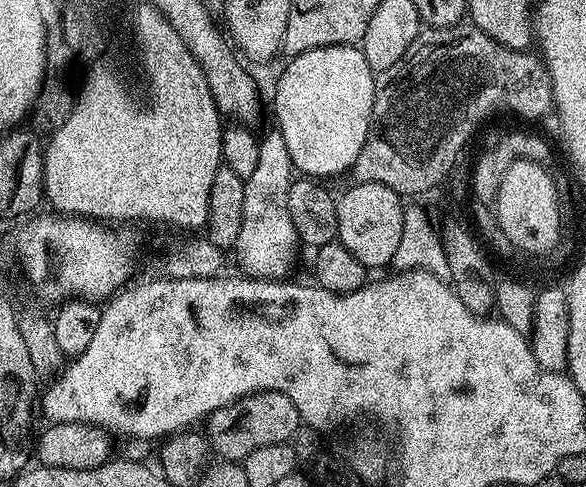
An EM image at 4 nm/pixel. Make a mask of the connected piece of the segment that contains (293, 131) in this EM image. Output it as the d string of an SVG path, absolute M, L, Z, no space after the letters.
M335 44L297 52L284 68L276 84L275 127L286 138L286 150L297 173L308 178L340 176L347 173L362 154L362 146L372 125L372 111L376 97L376 81L372 67L366 62L363 51L350 44Z

